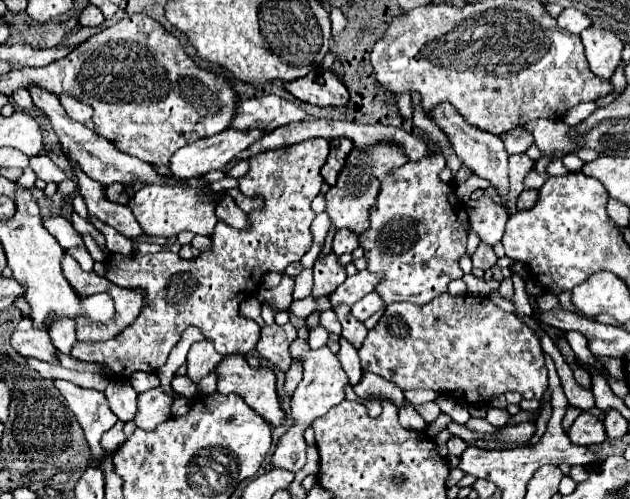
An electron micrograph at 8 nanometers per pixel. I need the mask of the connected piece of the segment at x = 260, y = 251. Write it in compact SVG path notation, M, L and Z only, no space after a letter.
M317 137L251 157L249 171L237 179L239 191L247 197L261 197L263 205L247 215L249 229L235 229L229 227L225 221L219 221L215 225L215 233L211 235L211 249L203 251L197 259L181 259L177 257L177 253L169 249L159 251L155 255L127 255L127 257L109 255L105 261L107 265L105 277L121 287L131 287L131 289L143 287L147 291L147 305L143 307L137 321L133 321L133 325L129 325L129 329L121 333L121 337L115 337L113 341L103 341L99 345L75 343L71 355L81 361L95 361L105 365L115 379L129 379L129 375L133 375L135 371L157 371L161 365L165 365L171 349L177 345L181 333L189 325L199 327L205 339L209 339L221 355L231 355L231 353L247 355L251 349L255 349L261 329L253 319L247 319L239 313L239 305L243 299L251 297L261 287L261 279L265 273L271 271L283 273L287 265L301 261L301 257L309 251L313 243L309 227L311 221L315 219L315 213L311 211L311 201L321 189L323 177L319 169L325 163L327 155L329 155L329 141Z

